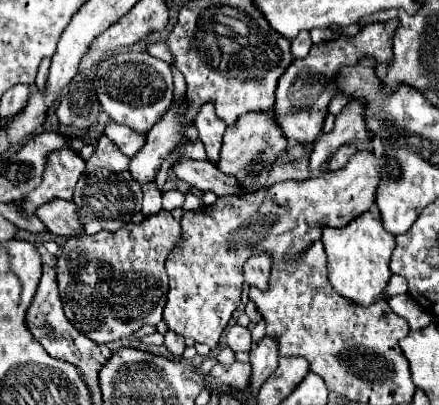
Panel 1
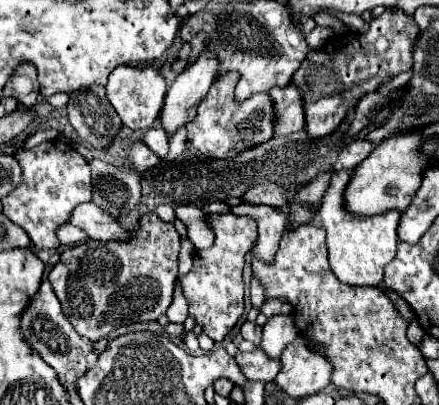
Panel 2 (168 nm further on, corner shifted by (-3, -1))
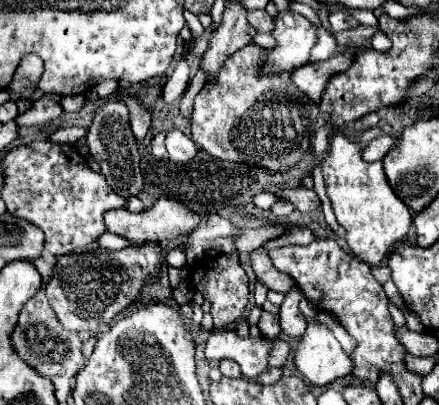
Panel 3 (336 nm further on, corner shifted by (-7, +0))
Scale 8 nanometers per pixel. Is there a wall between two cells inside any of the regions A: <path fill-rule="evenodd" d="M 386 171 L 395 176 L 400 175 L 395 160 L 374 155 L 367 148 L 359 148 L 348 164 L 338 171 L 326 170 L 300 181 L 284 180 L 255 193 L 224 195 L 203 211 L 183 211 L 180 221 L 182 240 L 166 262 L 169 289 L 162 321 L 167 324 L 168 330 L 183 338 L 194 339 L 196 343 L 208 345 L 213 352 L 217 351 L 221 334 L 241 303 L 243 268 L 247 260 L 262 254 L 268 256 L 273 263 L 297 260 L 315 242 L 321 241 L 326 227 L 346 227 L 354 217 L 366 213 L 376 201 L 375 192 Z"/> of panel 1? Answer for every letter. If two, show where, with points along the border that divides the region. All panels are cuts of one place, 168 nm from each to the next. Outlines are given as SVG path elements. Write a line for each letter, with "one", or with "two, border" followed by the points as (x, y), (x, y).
A: one

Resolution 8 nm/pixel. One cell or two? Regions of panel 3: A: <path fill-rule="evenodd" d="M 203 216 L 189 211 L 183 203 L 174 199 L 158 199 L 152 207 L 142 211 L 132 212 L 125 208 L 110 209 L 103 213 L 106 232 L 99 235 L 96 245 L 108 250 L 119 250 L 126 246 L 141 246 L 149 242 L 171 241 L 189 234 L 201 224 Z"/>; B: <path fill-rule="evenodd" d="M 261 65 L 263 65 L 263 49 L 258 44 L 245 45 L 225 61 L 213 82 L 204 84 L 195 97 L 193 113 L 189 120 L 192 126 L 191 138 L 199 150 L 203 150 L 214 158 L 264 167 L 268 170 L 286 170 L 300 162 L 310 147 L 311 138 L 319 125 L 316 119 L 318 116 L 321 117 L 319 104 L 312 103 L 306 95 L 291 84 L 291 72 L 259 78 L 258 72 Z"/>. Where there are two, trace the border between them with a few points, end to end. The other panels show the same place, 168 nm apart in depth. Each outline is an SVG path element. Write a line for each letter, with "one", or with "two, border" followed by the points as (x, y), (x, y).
A: two, border (107, 231), (110, 230), (135, 245)
B: one

